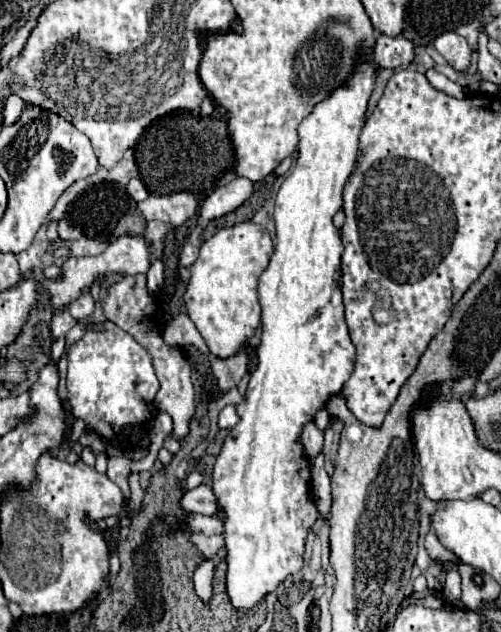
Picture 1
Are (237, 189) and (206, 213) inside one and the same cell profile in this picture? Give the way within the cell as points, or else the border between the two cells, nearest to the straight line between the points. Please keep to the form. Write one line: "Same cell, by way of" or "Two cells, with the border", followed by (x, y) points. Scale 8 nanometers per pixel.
Same cell, by way of (235, 197)

